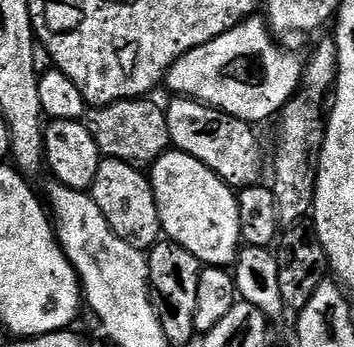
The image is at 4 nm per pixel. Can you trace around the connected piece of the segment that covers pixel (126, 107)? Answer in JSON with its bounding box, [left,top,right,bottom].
[85,97,172,167]

